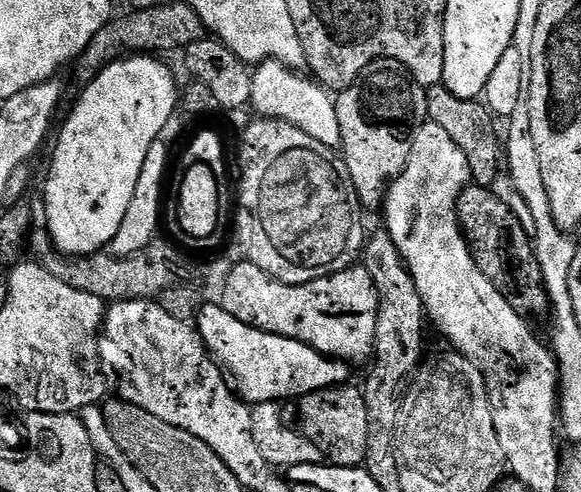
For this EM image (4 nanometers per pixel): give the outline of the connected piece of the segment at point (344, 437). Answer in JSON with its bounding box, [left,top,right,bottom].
[296,383,368,467]

